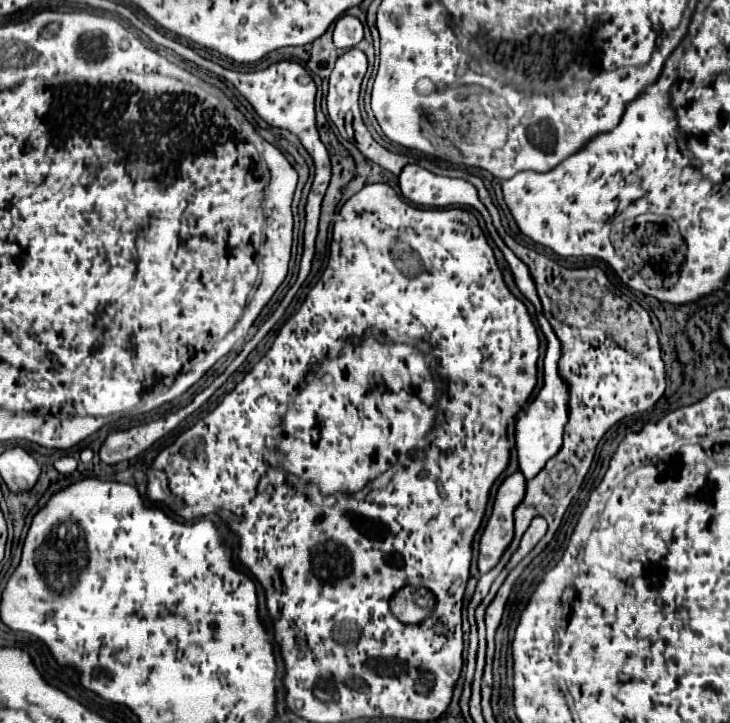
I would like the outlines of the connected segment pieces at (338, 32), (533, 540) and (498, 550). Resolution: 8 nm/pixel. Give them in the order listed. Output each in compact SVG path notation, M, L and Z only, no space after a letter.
M341 15L333 27L333 43L337 49L353 49L363 39L363 25L353 15Z
M543 517L533 519L531 525L529 525L529 529L525 531L525 535L523 535L523 539L521 539L521 545L519 545L517 553L511 557L511 561L507 563L507 567L503 569L503 573L509 575L511 569L515 569L515 567L521 563L521 559L539 543L539 539L541 539L545 533L547 533L547 521L545 521Z
M521 471L507 477L501 483L495 503L493 503L493 515L489 517L479 541L479 571L481 573L491 571L499 563L507 547L511 545L513 529L515 529L513 513L515 513L515 505L523 501L525 485L527 481Z

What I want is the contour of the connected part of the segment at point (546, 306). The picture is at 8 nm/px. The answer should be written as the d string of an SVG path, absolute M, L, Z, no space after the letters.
M523 245L511 247L515 255L529 267L539 299L543 303L543 313L551 323L553 331L559 335L561 347L565 349L565 357L561 357L561 373L563 379L569 383L571 401L569 401L569 421L563 435L563 447L585 447L585 457L595 455L595 447L599 439L607 433L611 425L619 419L629 415L639 415L651 409L657 399L665 391L665 367L661 361L659 339L655 329L651 327L647 311L637 303L627 303L615 293L615 287L607 279L607 275L599 267L581 267L581 269L567 269L561 267L557 261L527 249Z

